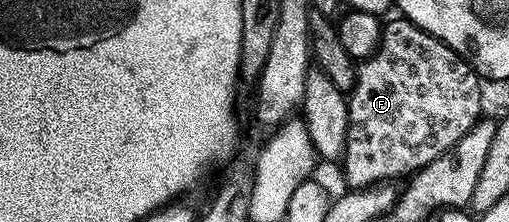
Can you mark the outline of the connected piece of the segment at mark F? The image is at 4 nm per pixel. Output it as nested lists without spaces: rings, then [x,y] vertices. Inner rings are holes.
[[[387,18],[383,22],[378,47],[374,54],[357,64],[354,86],[348,92],[348,129],[340,166],[346,178],[345,186],[350,189],[371,187],[377,183],[398,181],[401,175],[413,175],[452,149],[483,114],[484,83],[474,66],[444,45],[444,41],[420,29],[411,19],[397,18]]]

